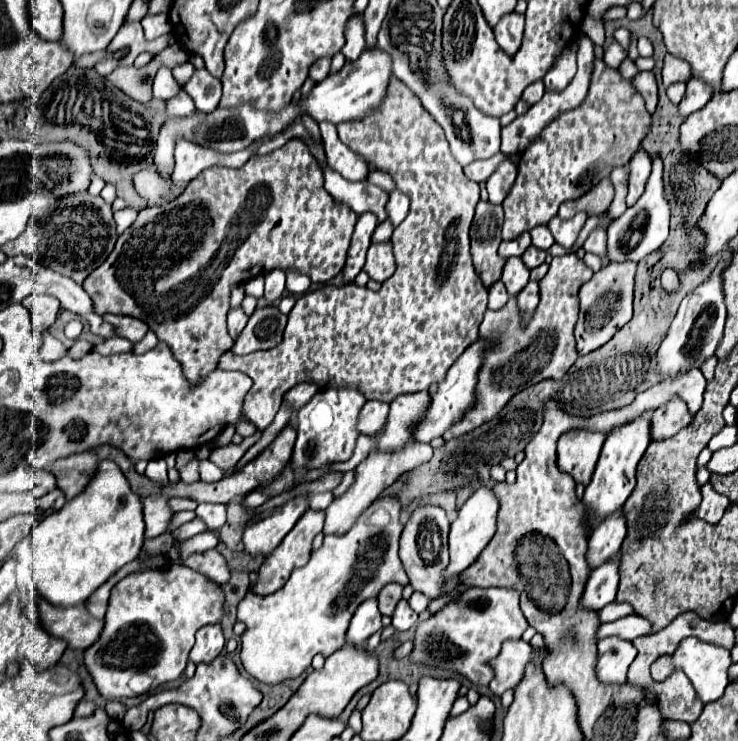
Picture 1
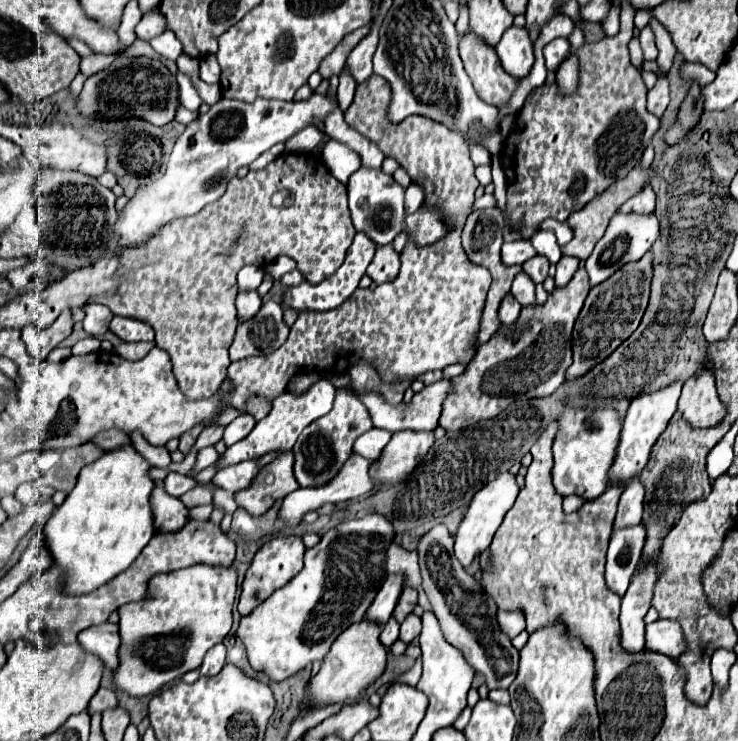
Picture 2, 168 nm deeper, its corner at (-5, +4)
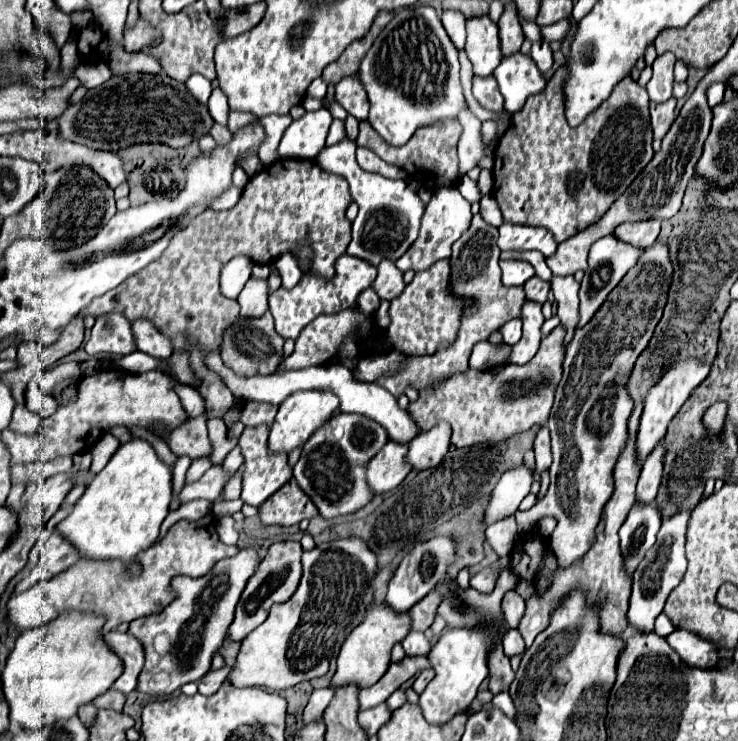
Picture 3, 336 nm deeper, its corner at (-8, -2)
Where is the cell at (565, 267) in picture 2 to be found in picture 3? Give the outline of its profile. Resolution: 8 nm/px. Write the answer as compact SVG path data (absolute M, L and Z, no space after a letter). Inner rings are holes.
M553 276L551 288L557 302L557 316L561 318L561 324L567 328L567 344L579 320L579 282L573 276Z

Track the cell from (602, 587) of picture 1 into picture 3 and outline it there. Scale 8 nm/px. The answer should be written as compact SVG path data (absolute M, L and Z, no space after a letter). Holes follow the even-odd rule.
M635 504L619 530L621 554L627 568L627 576L633 576L635 568L643 560L645 552L655 544L657 532L661 528L661 516L653 504Z

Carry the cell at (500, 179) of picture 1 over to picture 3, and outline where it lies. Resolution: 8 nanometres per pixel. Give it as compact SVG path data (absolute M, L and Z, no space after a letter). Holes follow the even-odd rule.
M441 188L441 190L437 190L431 196L431 200L429 200L429 204L425 208L417 242L411 244L411 248L397 260L397 268L401 272L405 272L405 270L419 272L419 270L427 270L437 260L447 258L451 254L453 242L457 242L463 236L463 232L467 232L467 228L471 226L471 220L473 220L471 202L465 200L459 194L457 188Z

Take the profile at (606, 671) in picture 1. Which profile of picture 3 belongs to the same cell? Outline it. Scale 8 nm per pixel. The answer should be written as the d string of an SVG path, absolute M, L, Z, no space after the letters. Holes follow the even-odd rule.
M689 510L679 512L677 516L671 516L663 520L661 530L657 534L657 542L653 548L649 548L647 556L639 564L639 568L633 574L633 592L629 600L629 610L627 610L627 622L641 630L643 634L653 630L655 618L663 612L663 604L669 596L669 592L681 582L685 570L687 570L687 558L685 558L685 528L689 520Z

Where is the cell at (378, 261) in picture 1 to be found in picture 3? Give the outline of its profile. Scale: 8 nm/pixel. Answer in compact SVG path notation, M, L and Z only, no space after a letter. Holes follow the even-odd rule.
M383 260L383 264L377 266L377 278L373 282L373 290L379 294L383 300L393 300L397 298L405 288L403 274L391 260Z

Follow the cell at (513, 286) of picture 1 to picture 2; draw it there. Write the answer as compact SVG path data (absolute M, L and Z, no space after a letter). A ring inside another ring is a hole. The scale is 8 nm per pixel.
M520 272L520 276L514 278L512 284L512 294L522 306L536 306L536 292L534 292L534 282Z

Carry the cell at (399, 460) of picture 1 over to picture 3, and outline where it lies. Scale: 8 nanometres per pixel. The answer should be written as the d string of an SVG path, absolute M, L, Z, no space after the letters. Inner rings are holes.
M437 424L429 432L417 434L411 442L407 442L407 456L405 460L411 464L413 470L425 470L441 462L441 458L449 450L449 424Z

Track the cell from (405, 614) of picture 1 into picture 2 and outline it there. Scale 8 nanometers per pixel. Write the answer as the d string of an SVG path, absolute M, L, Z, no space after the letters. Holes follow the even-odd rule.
M410 614L410 616L400 624L400 640L406 642L406 644L410 644L410 642L414 642L414 640L418 638L420 630L422 630L420 618L418 618L416 614Z

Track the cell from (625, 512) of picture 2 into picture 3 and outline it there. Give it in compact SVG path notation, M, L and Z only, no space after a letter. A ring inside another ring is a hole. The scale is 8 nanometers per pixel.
M663 442L649 454L649 458L643 462L639 482L637 482L637 504L651 504L657 496L659 484L661 484L661 472L663 472Z

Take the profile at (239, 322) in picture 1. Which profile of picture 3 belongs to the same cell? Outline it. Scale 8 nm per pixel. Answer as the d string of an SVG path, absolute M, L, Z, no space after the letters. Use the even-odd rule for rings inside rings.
M249 280L245 288L239 294L239 304L241 304L241 316L247 318L259 318L267 312L267 280Z

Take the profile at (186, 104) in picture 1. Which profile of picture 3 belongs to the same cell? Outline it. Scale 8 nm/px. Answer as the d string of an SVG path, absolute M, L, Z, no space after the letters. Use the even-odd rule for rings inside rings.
M214 123L210 130L210 135L214 138L217 144L228 144L231 140L231 133L226 126Z

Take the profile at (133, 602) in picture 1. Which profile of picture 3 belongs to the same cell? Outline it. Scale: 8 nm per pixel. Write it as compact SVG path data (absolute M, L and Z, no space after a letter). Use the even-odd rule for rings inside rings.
M245 548L237 556L217 562L215 568L201 578L175 576L171 580L171 588L177 598L159 614L143 616L129 624L129 634L135 634L145 648L145 666L139 674L137 690L149 696L169 696L183 684L199 680L211 668L211 658L227 638L239 596L247 580L257 570L257 564L257 552L253 548ZM157 634L167 634L171 640L171 650L165 656L157 654L153 648Z

